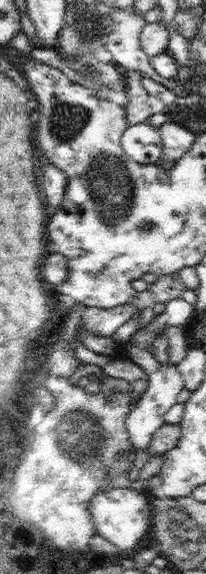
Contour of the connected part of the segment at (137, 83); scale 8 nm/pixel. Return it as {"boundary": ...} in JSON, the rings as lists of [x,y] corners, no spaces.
{"boundary":[[[131,70],[131,72],[125,72],[125,84],[127,84],[127,114],[125,114],[125,120],[127,120],[127,128],[133,126],[133,124],[141,124],[141,122],[147,122],[149,116],[151,116],[151,106],[149,106],[149,92],[145,90],[143,86],[143,72],[141,70]]]}

